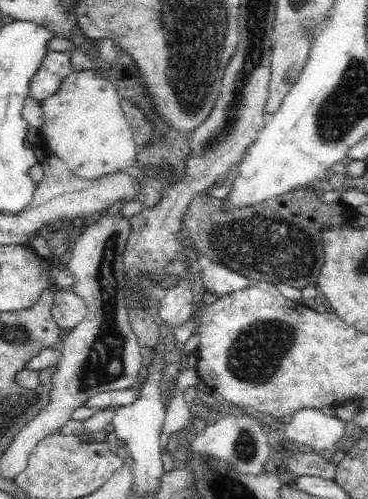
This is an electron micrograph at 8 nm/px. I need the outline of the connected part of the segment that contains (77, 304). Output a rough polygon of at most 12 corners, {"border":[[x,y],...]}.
{"border":[[75,291],[55,293],[51,312],[67,334],[85,318]]}

